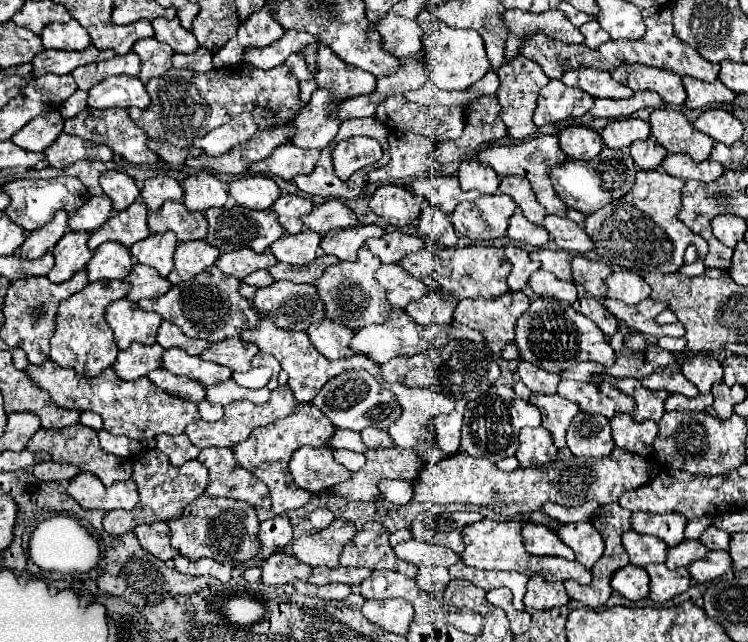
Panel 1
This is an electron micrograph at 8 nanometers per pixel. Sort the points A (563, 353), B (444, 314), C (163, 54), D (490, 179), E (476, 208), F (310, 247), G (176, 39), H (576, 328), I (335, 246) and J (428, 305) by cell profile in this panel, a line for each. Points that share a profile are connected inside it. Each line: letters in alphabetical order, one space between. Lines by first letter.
A H
B J
C
D
E
F
G
I

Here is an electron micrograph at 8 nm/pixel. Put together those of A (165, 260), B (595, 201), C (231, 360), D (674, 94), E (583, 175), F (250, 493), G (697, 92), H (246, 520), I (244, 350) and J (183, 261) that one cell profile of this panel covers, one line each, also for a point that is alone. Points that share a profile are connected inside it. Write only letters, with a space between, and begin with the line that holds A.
A
B E
C I
D
F
G
H
J

